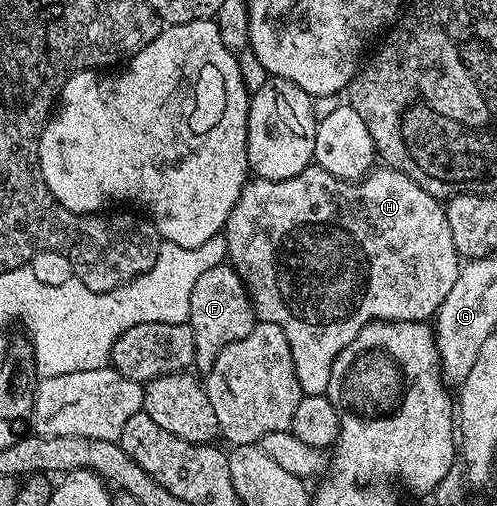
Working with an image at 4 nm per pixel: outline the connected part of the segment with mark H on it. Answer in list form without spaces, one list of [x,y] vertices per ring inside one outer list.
[[[317,164],[308,165],[291,179],[270,180],[251,177],[227,218],[224,233],[229,265],[238,271],[238,275],[246,283],[250,299],[254,302],[255,315],[263,322],[276,324],[284,332],[284,336],[288,336],[288,348],[292,348],[296,378],[300,380],[303,395],[320,396],[326,393],[336,356],[340,356],[340,352],[344,352],[344,348],[348,348],[348,344],[356,340],[360,330],[369,322],[426,322],[433,319],[440,304],[444,304],[444,296],[452,292],[452,284],[456,284],[456,276],[460,269],[460,255],[456,244],[452,244],[452,228],[448,228],[445,205],[428,192],[424,192],[424,188],[420,188],[420,184],[416,184],[416,180],[412,180],[404,172],[389,168],[375,168],[357,182],[346,182],[342,178],[332,176],[332,172],[324,172],[324,168]]]

